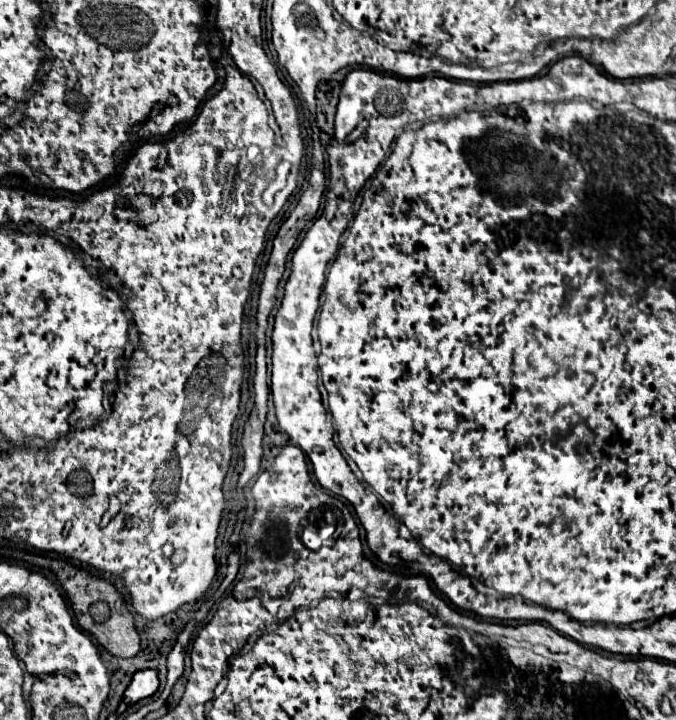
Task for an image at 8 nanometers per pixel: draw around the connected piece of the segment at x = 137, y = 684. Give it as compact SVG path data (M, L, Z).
M138 670L134 676L132 676L132 682L130 686L126 688L124 696L130 698L130 702L138 702L142 698L150 698L160 686L160 680L158 680L158 672L156 670Z

